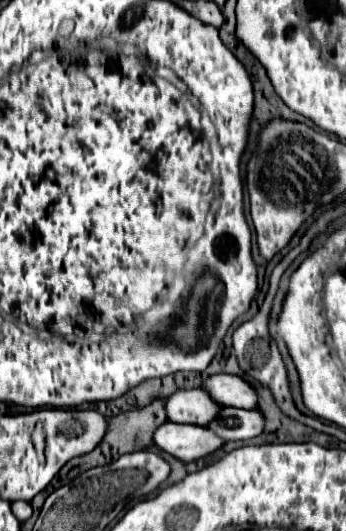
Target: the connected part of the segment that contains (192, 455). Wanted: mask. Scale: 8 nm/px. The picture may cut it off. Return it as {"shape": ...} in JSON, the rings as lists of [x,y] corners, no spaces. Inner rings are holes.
{"shape":[[[166,422],[160,428],[156,428],[152,438],[160,450],[176,456],[182,462],[204,458],[224,444],[224,440],[210,432],[206,426],[174,422]]]}

